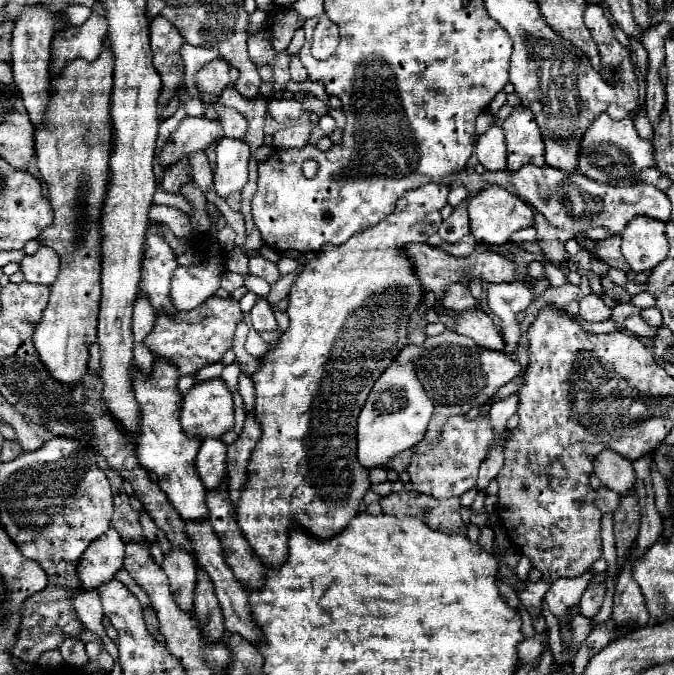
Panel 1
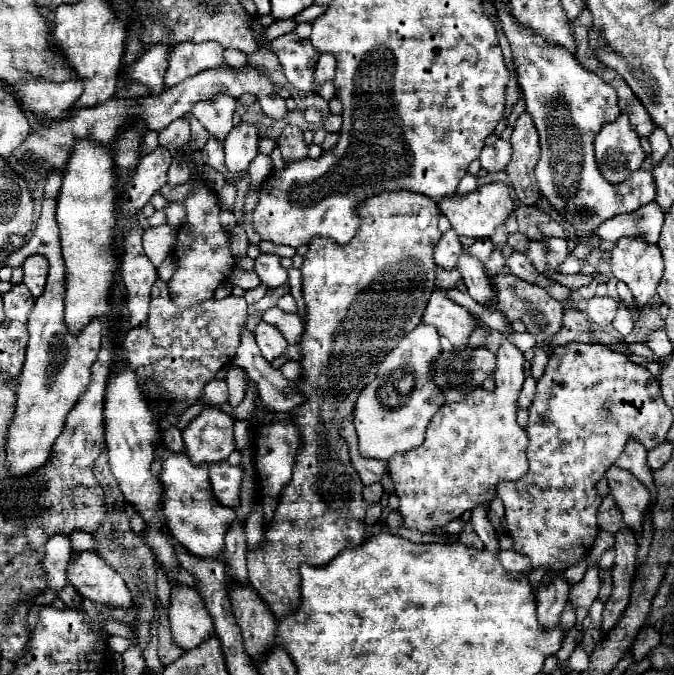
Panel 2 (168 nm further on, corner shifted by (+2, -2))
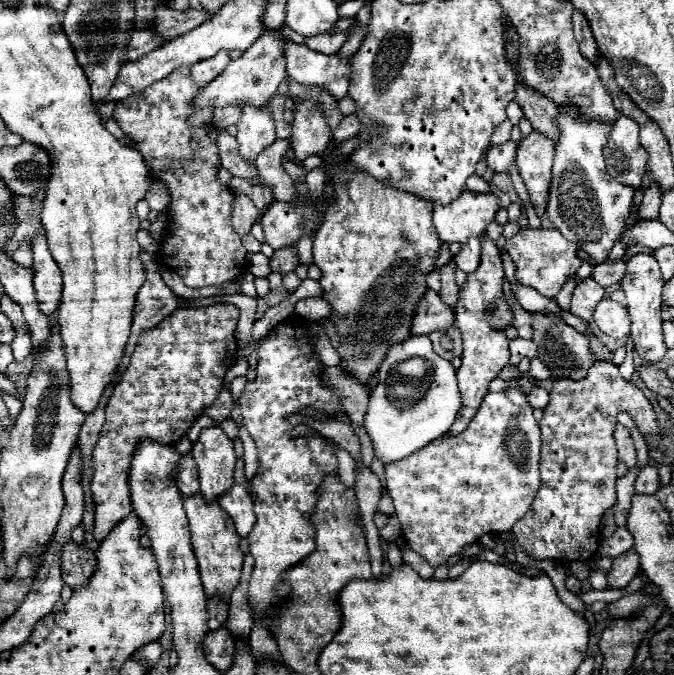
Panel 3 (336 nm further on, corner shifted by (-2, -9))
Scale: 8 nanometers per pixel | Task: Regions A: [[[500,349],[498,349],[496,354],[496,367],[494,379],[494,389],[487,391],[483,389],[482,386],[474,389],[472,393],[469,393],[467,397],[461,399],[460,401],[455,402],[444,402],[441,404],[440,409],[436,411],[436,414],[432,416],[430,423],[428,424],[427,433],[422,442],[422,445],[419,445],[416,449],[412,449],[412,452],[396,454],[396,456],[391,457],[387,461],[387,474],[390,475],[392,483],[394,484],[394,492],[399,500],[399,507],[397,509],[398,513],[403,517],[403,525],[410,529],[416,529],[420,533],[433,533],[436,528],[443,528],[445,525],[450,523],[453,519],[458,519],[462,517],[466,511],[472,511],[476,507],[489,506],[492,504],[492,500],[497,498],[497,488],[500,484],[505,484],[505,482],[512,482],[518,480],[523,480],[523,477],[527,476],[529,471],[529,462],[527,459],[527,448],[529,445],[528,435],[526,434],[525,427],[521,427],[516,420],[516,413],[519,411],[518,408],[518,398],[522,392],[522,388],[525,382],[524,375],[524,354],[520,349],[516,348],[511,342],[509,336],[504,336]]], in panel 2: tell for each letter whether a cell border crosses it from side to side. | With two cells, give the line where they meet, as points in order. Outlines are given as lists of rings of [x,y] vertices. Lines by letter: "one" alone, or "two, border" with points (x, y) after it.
A: one

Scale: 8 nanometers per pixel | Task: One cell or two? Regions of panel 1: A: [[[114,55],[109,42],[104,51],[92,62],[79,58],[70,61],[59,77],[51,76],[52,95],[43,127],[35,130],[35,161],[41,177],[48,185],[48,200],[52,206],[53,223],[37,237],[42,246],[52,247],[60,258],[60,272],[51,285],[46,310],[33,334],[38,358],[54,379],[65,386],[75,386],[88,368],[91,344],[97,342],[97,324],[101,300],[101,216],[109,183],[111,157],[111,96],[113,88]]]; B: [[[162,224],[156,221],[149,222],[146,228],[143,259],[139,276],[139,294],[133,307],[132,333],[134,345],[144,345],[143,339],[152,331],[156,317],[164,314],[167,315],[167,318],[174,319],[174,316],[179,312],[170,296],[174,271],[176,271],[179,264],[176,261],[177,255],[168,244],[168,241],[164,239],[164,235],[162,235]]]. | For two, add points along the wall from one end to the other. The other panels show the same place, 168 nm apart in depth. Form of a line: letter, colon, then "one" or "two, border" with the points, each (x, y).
A: one
B: two, border (138, 297), (143, 296), (146, 299), (156, 316)

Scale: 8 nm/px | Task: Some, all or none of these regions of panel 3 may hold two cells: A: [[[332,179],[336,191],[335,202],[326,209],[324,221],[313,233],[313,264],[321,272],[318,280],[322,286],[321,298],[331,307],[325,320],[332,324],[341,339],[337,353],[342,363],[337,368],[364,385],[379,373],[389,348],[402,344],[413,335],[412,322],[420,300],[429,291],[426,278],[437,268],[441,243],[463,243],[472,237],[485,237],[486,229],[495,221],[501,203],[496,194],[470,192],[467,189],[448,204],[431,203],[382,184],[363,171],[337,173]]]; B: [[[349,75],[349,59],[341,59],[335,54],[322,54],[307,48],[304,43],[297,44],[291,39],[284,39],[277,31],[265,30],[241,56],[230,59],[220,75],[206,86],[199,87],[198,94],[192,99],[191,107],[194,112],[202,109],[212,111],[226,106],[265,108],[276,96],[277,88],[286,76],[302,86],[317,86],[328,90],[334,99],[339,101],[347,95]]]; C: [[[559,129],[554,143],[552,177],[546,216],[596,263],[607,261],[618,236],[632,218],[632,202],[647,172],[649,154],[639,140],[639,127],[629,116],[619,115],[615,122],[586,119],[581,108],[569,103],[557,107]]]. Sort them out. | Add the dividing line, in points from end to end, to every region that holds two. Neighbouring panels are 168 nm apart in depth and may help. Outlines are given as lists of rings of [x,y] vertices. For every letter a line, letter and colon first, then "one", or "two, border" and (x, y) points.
A: two, border (433, 203), (432, 223), (436, 235), (441, 242)
B: two, border (283, 38), (281, 40), (281, 49), (287, 75)
C: two, border (614, 122), (607, 141), (602, 148), (605, 167), (617, 181), (632, 186), (635, 189)

